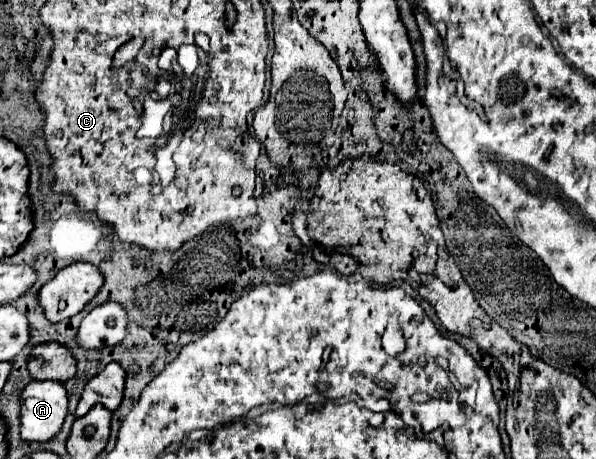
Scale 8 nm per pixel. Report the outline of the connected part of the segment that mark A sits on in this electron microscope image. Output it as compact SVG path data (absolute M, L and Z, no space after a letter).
M33 380L21 392L21 438L49 442L67 416L67 390L61 382Z

